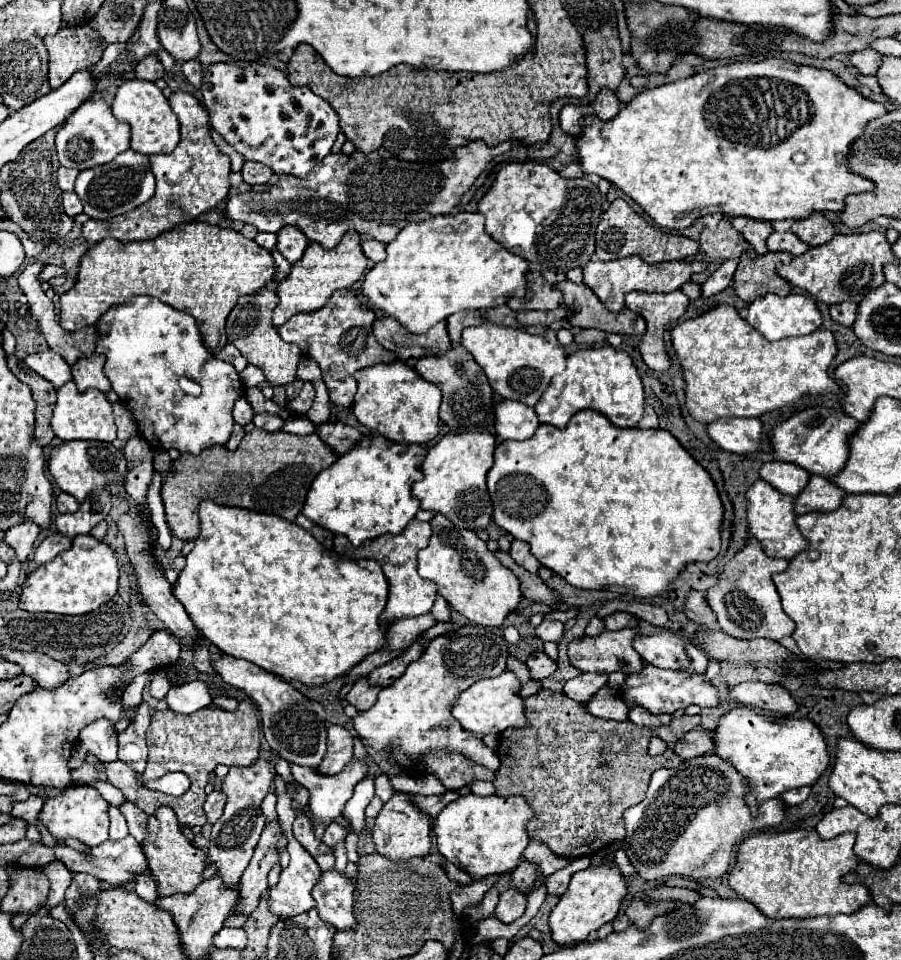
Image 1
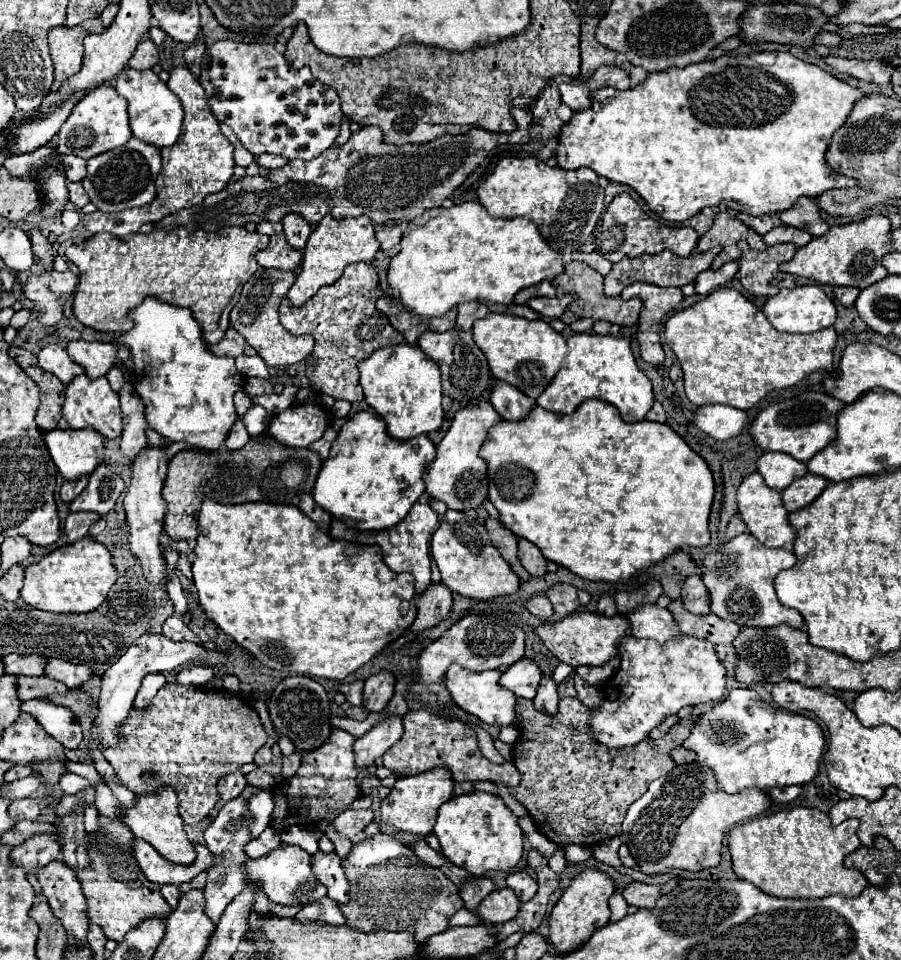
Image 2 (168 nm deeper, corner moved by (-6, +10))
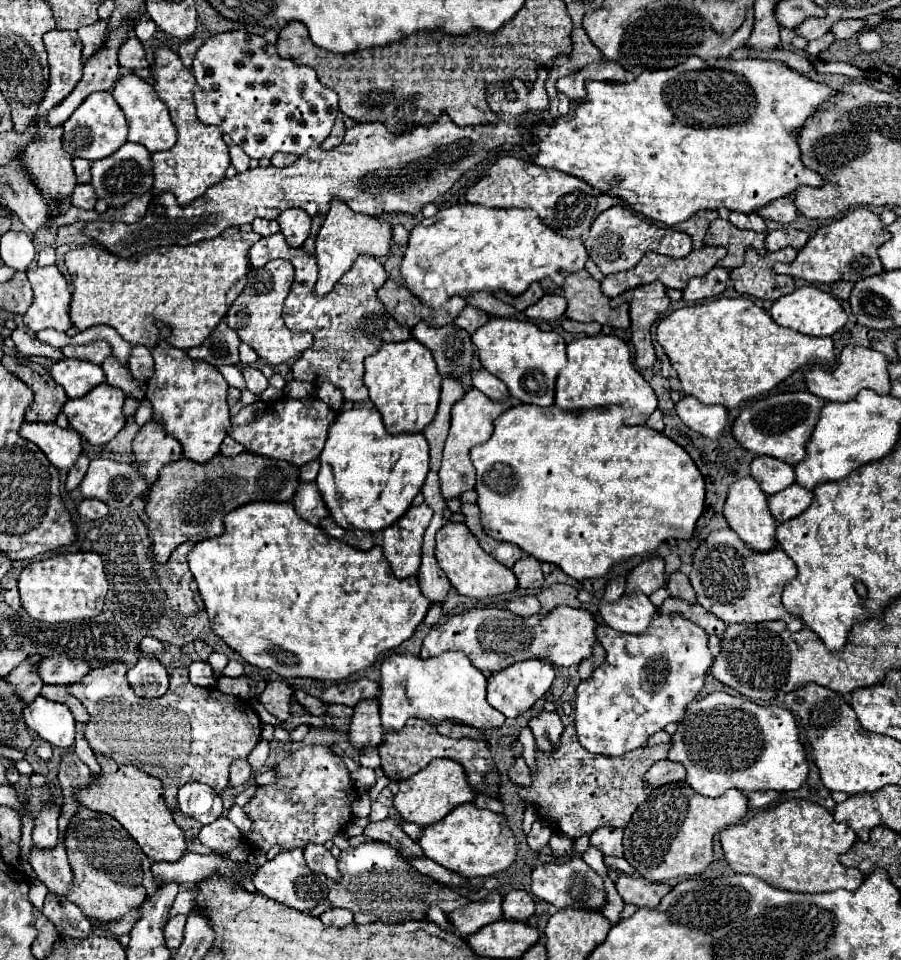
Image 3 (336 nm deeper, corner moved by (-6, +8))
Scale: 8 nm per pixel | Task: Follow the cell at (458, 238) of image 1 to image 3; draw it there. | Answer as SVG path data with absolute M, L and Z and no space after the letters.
M452 205L440 209L434 217L426 217L410 231L410 241L404 251L400 275L408 291L430 309L440 309L450 297L474 291L506 291L510 295L524 293L530 283L550 277L558 287L570 273L584 269L586 247L582 239L566 239L556 231L544 227L540 217L528 209L488 209L480 205Z

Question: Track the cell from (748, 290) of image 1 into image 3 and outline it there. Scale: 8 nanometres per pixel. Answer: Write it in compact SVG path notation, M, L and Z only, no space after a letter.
M748 247L744 265L730 271L732 285L742 295L776 301L782 295L792 293L794 279L788 275L774 273L772 265L776 261L794 261L794 259L796 259L796 249L792 249L792 247L772 251L766 255L758 255L754 247Z

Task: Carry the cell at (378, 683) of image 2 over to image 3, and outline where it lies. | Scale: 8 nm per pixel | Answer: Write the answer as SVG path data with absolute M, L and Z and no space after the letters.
M362 699L354 707L354 715L350 721L350 743L356 749L368 745L380 745L382 729L380 729L380 705L378 699Z

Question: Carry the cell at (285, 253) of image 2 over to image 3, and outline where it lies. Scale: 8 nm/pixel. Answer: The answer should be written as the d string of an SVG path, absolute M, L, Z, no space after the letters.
M282 233L262 237L250 248L250 265L256 269L275 259L288 259L295 269L294 285L284 301L282 313L286 327L294 333L308 331L314 335L314 345L306 349L292 367L294 379L308 383L332 383L342 391L346 401L366 401L368 389L362 383L364 359L376 353L384 343L406 341L410 337L410 329L398 325L376 297L376 291L388 279L382 263L368 255L358 257L350 271L342 275L340 283L334 285L330 295L316 297L313 287L318 278L318 266L312 255L308 255L304 249L292 249L284 241Z

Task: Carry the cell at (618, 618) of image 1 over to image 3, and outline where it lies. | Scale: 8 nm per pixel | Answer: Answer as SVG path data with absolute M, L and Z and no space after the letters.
M654 557L650 561L642 561L638 567L632 569L632 573L626 579L626 595L634 593L634 591L652 595L662 585L666 585L664 561L660 557Z

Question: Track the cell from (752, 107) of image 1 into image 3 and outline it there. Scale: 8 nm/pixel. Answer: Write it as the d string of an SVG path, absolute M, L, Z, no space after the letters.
M690 57L672 69L644 71L632 83L586 81L586 91L586 99L574 103L568 115L558 117L552 125L538 125L538 155L534 163L580 177L594 189L620 197L634 211L668 227L700 209L726 207L754 213L774 199L792 195L800 185L824 185L824 177L800 161L796 137L816 109L822 109L836 91L790 69L782 61L704 61Z

